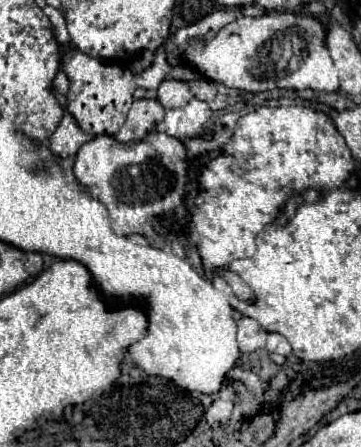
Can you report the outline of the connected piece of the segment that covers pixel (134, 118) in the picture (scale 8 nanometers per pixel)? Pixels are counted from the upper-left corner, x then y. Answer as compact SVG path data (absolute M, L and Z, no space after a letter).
M134 100L134 106L130 108L130 114L122 126L122 130L116 134L120 142L134 142L144 140L164 118L164 106L156 100Z

